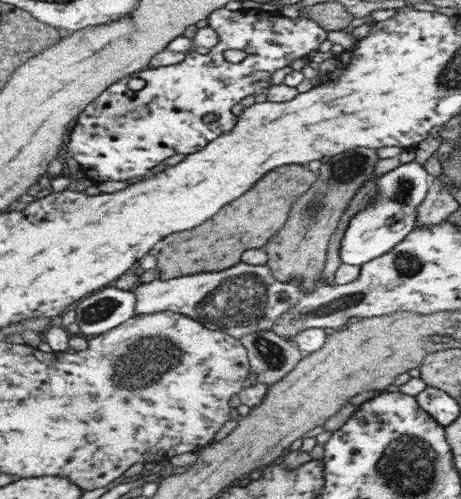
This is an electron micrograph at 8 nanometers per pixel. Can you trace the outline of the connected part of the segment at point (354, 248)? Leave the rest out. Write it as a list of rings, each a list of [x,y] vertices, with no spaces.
[[[409,162],[409,164],[399,165],[394,170],[381,175],[378,178],[378,194],[375,200],[351,219],[344,233],[339,250],[342,262],[362,267],[366,262],[389,253],[390,250],[393,250],[398,244],[401,244],[407,238],[407,235],[416,227],[419,205],[426,199],[432,181],[433,176],[419,162]]]

